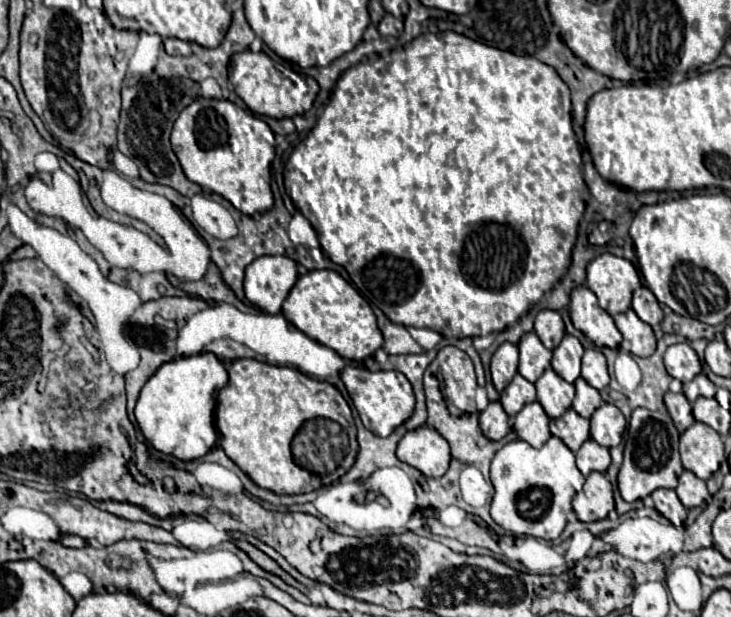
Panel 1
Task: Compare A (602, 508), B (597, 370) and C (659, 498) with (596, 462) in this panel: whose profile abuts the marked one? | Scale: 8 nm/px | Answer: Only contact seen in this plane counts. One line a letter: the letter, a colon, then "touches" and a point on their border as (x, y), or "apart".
A: touches (595, 471)
B: apart
C: apart

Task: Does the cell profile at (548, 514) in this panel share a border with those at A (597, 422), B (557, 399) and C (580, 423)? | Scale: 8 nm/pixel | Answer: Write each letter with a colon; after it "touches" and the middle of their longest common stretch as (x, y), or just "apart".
A: apart
B: apart
C: touches (564, 443)

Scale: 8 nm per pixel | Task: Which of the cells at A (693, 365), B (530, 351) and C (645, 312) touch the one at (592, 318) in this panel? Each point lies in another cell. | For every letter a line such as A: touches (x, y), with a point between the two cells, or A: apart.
A: apart
B: apart
C: apart

